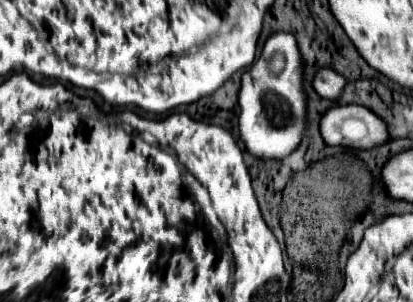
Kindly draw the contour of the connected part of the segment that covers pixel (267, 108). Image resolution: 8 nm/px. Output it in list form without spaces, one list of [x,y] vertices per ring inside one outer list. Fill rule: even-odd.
[[[289,32],[273,34],[263,48],[263,54],[241,78],[239,90],[239,130],[247,150],[263,160],[283,160],[289,156],[299,144],[301,134],[305,130],[307,116],[307,96],[303,92],[303,58],[299,54],[295,36]],[[275,52],[285,56],[285,68],[279,74],[269,70],[269,60]]]

